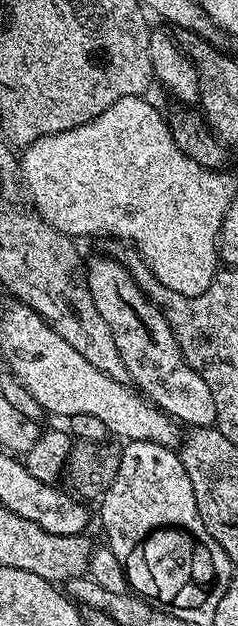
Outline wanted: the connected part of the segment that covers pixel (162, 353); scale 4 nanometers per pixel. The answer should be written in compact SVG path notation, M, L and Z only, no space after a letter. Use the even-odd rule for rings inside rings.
M114 258L89 259L86 267L88 288L92 292L92 300L96 300L96 312L104 316L104 324L112 328L116 348L120 348L120 356L126 365L127 375L145 395L148 395L163 413L170 415L179 423L188 422L189 427L214 426L217 423L216 400L212 400L212 388L201 376L186 363L178 337L170 326L170 321L159 307L138 287L138 282Z

